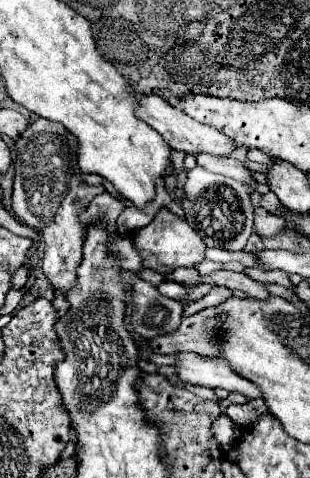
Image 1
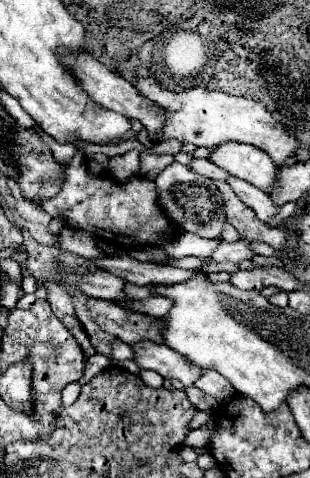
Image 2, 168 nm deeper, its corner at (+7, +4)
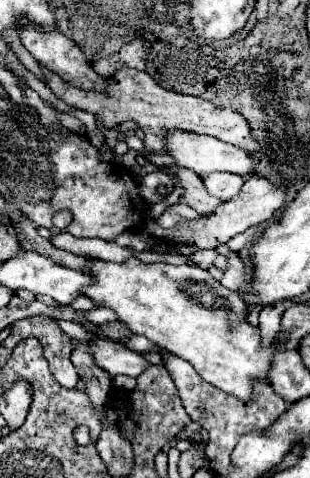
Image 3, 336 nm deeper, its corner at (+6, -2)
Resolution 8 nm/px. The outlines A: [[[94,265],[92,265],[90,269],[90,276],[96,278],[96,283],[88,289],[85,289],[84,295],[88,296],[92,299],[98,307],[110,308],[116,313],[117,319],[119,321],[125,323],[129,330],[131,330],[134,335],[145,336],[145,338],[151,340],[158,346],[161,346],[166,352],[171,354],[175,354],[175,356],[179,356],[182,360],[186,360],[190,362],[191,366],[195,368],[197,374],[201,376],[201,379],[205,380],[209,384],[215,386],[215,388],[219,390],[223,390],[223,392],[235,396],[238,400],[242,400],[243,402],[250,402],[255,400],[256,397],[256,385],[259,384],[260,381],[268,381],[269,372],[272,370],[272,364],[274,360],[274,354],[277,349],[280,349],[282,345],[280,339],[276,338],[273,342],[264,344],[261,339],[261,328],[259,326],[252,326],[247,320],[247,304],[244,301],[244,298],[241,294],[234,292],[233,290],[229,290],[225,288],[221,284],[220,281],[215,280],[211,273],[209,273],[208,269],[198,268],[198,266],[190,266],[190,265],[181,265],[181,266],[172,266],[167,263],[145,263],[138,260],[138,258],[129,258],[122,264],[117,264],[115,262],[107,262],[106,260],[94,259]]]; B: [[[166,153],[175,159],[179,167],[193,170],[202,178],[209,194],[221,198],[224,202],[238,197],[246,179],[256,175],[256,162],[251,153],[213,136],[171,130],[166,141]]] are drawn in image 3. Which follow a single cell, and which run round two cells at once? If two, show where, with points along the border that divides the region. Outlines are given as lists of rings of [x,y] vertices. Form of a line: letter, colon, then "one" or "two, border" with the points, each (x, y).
A: one
B: two, border (199, 176), (214, 172), (230, 172), (240, 175), (245, 179)

